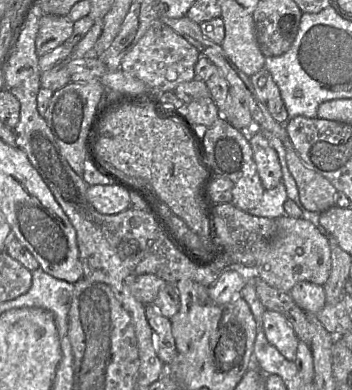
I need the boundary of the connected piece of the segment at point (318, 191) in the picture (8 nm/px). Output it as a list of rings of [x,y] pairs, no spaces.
[[[284,126],[279,131],[279,139],[286,149],[287,166],[295,179],[299,199],[304,207],[309,211],[322,213],[335,206],[336,188],[328,179],[303,163]]]

